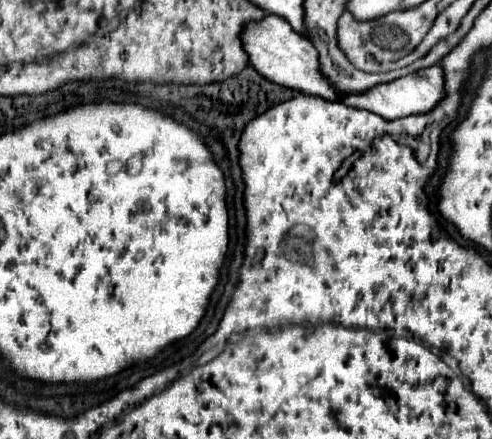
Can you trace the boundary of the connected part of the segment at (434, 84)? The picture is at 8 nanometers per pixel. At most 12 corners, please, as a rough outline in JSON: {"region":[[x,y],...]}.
{"region":[[436,64],[340,102],[384,120],[432,110],[442,98]]}

